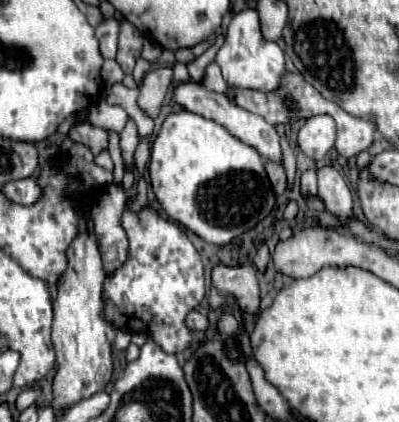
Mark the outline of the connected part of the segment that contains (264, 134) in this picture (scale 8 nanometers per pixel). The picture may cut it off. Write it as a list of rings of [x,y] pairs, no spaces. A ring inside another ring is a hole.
[[[185,81],[185,83],[179,83],[175,89],[173,89],[173,101],[177,105],[181,105],[183,109],[191,111],[191,113],[197,113],[205,119],[211,119],[219,125],[223,125],[231,135],[239,137],[243,143],[255,147],[259,151],[261,157],[271,157],[273,161],[281,161],[281,147],[279,147],[279,135],[275,131],[273,125],[267,125],[267,121],[263,121],[263,117],[255,115],[255,113],[249,113],[247,109],[241,109],[237,105],[233,105],[225,95],[221,93],[213,93],[213,91],[207,91],[203,89],[199,83],[195,81]]]

